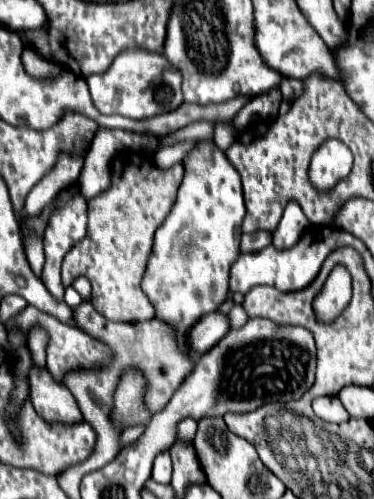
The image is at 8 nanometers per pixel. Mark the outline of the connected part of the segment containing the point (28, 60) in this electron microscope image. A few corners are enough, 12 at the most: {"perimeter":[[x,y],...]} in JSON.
{"perimeter":[[30,49],[22,51],[26,72],[36,79],[55,77],[63,70],[46,63]]}

